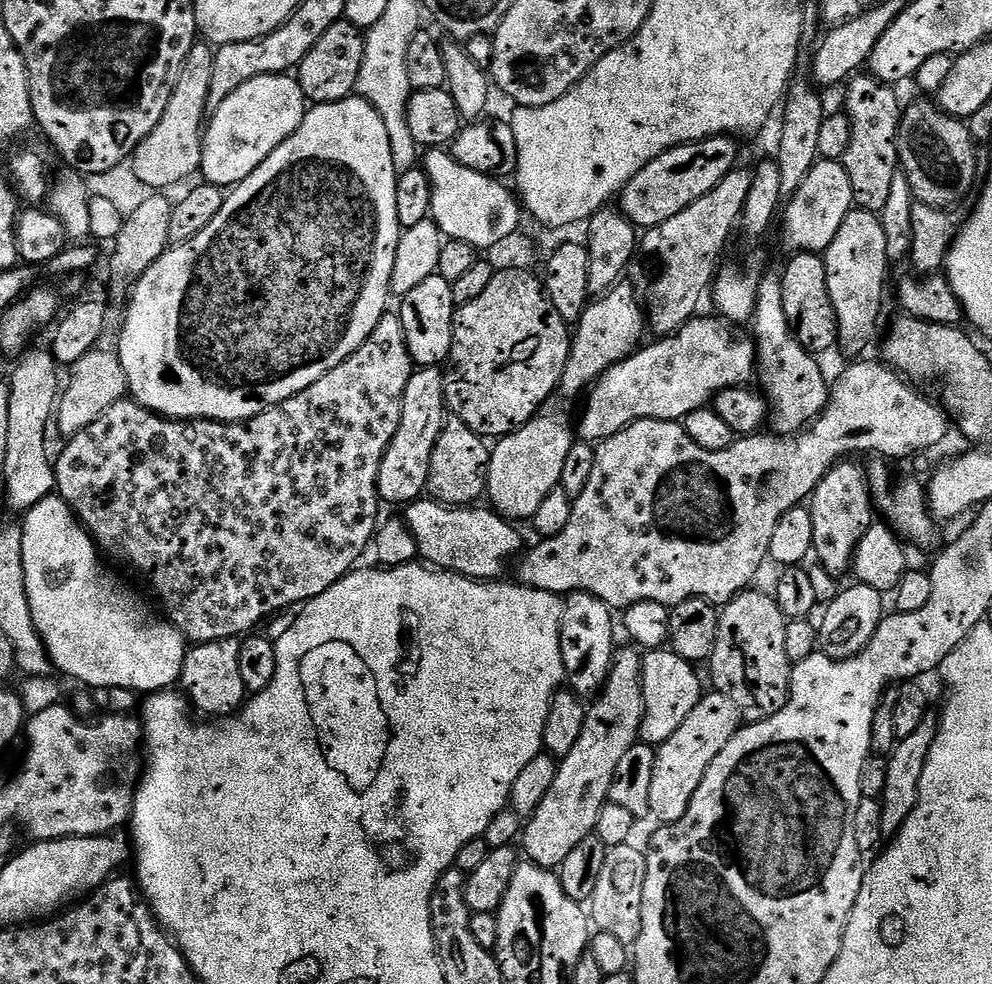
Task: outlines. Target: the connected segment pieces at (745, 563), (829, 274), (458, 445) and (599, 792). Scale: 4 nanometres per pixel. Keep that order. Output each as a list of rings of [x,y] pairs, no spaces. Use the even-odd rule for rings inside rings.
[[[860,358],[849,363],[852,365],[831,385],[828,405],[824,408],[822,415],[813,420],[807,430],[791,436],[757,434],[736,439],[726,450],[702,450],[702,446],[698,446],[698,442],[694,442],[686,434],[683,423],[675,420],[636,420],[618,434],[599,441],[595,445],[594,470],[591,471],[590,480],[586,483],[581,496],[573,499],[570,522],[566,522],[566,530],[562,530],[562,534],[557,536],[541,539],[536,542],[540,544],[534,545],[532,549],[529,547],[515,565],[517,566],[515,579],[523,587],[537,588],[540,592],[594,594],[594,598],[606,602],[613,610],[623,610],[638,602],[658,602],[669,606],[675,606],[687,600],[708,600],[717,606],[730,603],[734,597],[751,585],[758,566],[762,566],[762,562],[769,559],[771,538],[779,520],[792,508],[801,507],[811,497],[812,491],[820,485],[824,475],[838,462],[851,457],[848,456],[851,452],[877,452],[880,455],[877,457],[893,462],[892,460],[904,460],[915,452],[924,452],[927,448],[936,448],[947,438],[950,417],[943,407],[931,395],[930,397],[923,396],[920,393],[923,391],[917,385],[905,380],[899,372],[889,368],[887,364],[883,362],[875,364],[874,361],[868,359]]]
[[[853,210],[846,214],[834,242],[822,253],[826,266],[826,286],[830,290],[830,302],[834,302],[834,314],[838,318],[839,351],[844,351],[848,358],[860,358],[865,355],[868,343],[876,336],[876,327],[880,324],[880,311],[884,308],[884,283],[888,280],[890,261],[886,254],[886,234],[882,231],[882,222],[874,212]]]
[[[455,418],[445,419],[442,434],[438,434],[438,442],[434,446],[434,454],[430,458],[430,474],[428,475],[427,495],[439,504],[447,504],[450,508],[463,508],[477,503],[479,496],[488,491],[488,467],[492,461],[492,453],[485,437],[479,436],[466,422]]]
[[[621,647],[612,657],[612,669],[608,675],[608,681],[603,692],[591,701],[590,707],[584,714],[582,735],[574,750],[566,754],[558,764],[558,771],[554,778],[554,786],[550,786],[550,794],[542,798],[542,806],[523,825],[522,841],[524,840],[524,852],[529,861],[537,864],[539,868],[549,870],[559,869],[560,864],[588,836],[593,835],[598,822],[598,814],[604,804],[609,803],[608,791],[610,782],[614,778],[614,770],[626,750],[630,750],[632,744],[637,743],[640,734],[640,723],[644,717],[644,691],[642,690],[642,656],[635,647]]]

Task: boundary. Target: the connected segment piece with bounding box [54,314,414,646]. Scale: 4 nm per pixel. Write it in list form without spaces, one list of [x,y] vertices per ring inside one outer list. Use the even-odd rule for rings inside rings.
[[[385,314],[370,338],[366,338],[366,342],[350,358],[334,366],[334,370],[318,378],[318,382],[306,390],[286,398],[247,422],[174,420],[143,408],[131,398],[119,400],[97,420],[90,422],[86,430],[71,437],[65,443],[68,445],[61,450],[60,457],[55,457],[56,492],[60,499],[72,507],[80,523],[88,529],[88,535],[96,541],[97,549],[105,557],[113,556],[116,560],[133,564],[148,579],[149,586],[156,591],[164,607],[163,615],[180,631],[189,645],[243,637],[255,629],[252,628],[255,624],[263,625],[269,618],[296,606],[292,604],[303,605],[318,594],[330,590],[330,586],[334,586],[361,563],[359,560],[363,558],[364,551],[373,547],[376,529],[382,520],[382,501],[376,489],[378,474],[386,450],[394,434],[398,434],[404,391],[413,371],[412,356],[408,353],[406,334],[402,330],[399,315]]]

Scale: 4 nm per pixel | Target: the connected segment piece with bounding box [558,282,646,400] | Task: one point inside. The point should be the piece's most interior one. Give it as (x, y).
(613, 324)

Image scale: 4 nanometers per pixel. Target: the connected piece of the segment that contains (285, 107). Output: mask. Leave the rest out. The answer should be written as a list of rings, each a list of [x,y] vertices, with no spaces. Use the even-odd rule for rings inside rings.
[[[295,75],[259,76],[238,86],[207,121],[199,175],[221,190],[241,184],[298,130],[305,111],[304,92]]]

